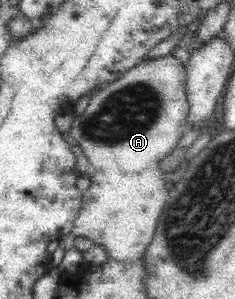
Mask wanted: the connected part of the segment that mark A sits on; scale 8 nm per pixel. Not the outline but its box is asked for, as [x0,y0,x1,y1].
[69,53,189,263]

